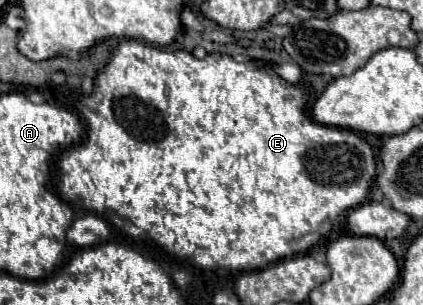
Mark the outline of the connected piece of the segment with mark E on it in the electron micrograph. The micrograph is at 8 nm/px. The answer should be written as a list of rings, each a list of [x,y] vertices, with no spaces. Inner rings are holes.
[[[122,40],[122,42],[118,44],[118,48],[114,50],[110,64],[98,74],[98,78],[96,78],[96,86],[94,86],[94,90],[90,92],[90,96],[84,96],[82,100],[76,102],[76,110],[78,110],[80,114],[84,114],[84,122],[86,122],[86,138],[84,138],[82,144],[72,146],[68,152],[64,152],[64,154],[60,156],[60,160],[58,160],[58,192],[60,192],[60,196],[62,196],[64,200],[74,202],[74,204],[80,204],[80,206],[84,206],[84,208],[88,208],[88,210],[94,210],[94,214],[98,214],[98,216],[104,216],[104,220],[108,220],[112,226],[120,228],[120,230],[126,232],[128,236],[154,240],[156,244],[164,246],[166,252],[174,254],[174,256],[180,258],[180,260],[188,260],[188,262],[194,264],[194,266],[200,266],[200,268],[212,268],[212,266],[218,266],[218,268],[224,268],[224,270],[230,270],[230,272],[262,270],[262,266],[270,266],[270,264],[274,264],[274,262],[278,262],[278,260],[282,260],[282,258],[292,258],[294,254],[306,253],[312,246],[317,244],[322,238],[326,237],[330,230],[332,230],[332,226],[338,222],[338,218],[340,218],[344,212],[352,210],[354,206],[360,206],[360,204],[368,202],[368,190],[370,190],[370,186],[374,184],[376,174],[378,174],[378,170],[376,170],[376,154],[374,154],[372,146],[370,146],[364,138],[360,138],[360,136],[358,136],[356,132],[352,132],[352,130],[330,128],[330,126],[322,126],[322,124],[314,122],[310,116],[306,116],[306,104],[308,104],[308,94],[306,94],[300,86],[294,86],[294,84],[282,80],[282,78],[274,72],[272,66],[264,66],[264,68],[260,68],[260,66],[256,66],[254,62],[236,62],[236,60],[234,60],[232,56],[228,56],[228,54],[208,54],[206,58],[198,60],[198,58],[194,58],[194,56],[192,56],[190,52],[186,52],[186,50],[164,52],[164,50],[158,50],[158,48],[146,46],[146,44],[136,42],[136,40]]]

